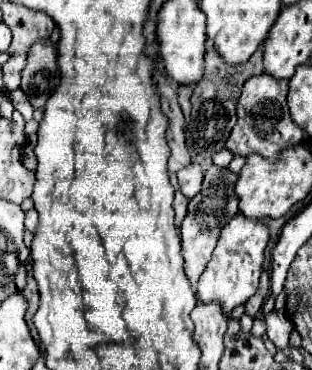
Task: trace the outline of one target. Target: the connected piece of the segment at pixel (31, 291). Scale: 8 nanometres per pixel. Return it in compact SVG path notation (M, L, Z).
M28 273L28 279L26 279L26 287L22 289L22 295L30 301L30 313L28 313L28 323L30 323L30 331L32 331L32 337L38 341L38 335L36 335L36 329L32 327L32 315L36 313L38 309L38 303L40 303L40 293L38 293L38 285L36 285L36 279L32 277L32 273Z

